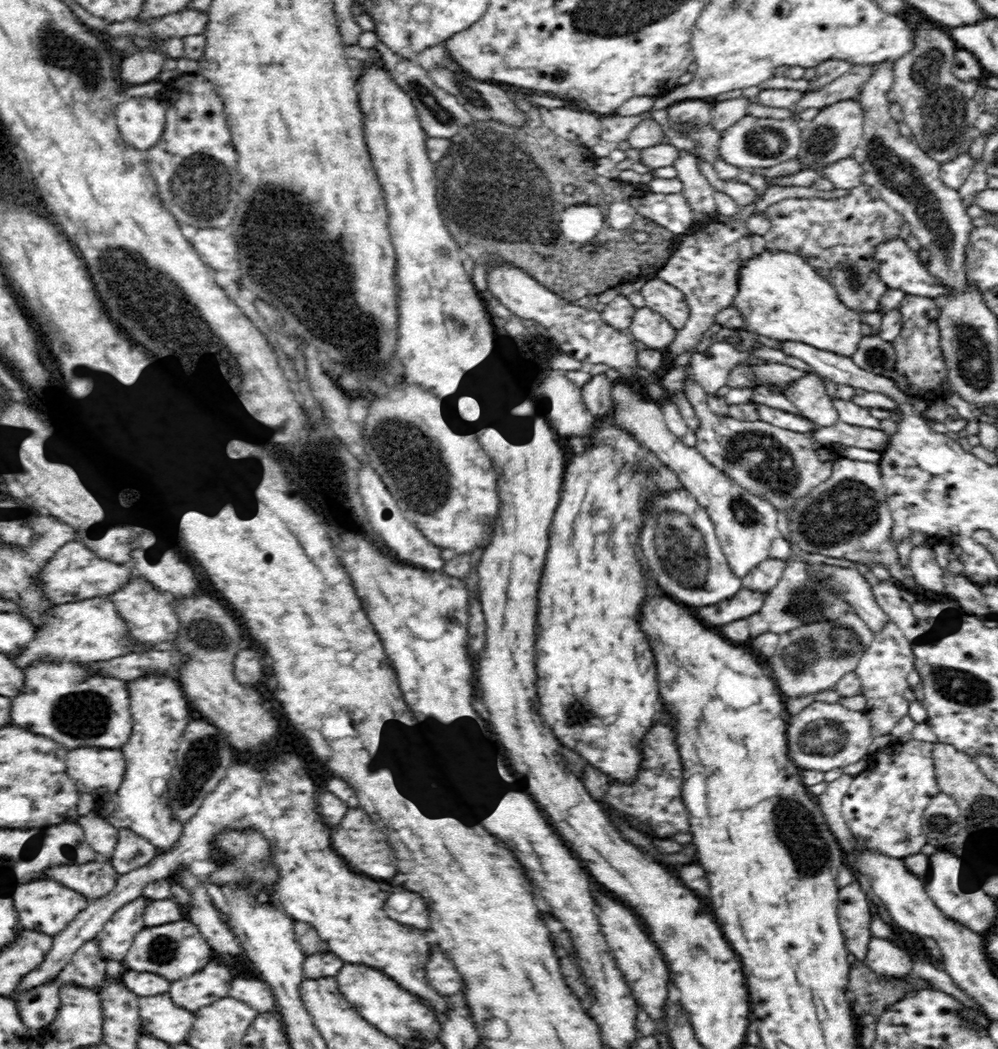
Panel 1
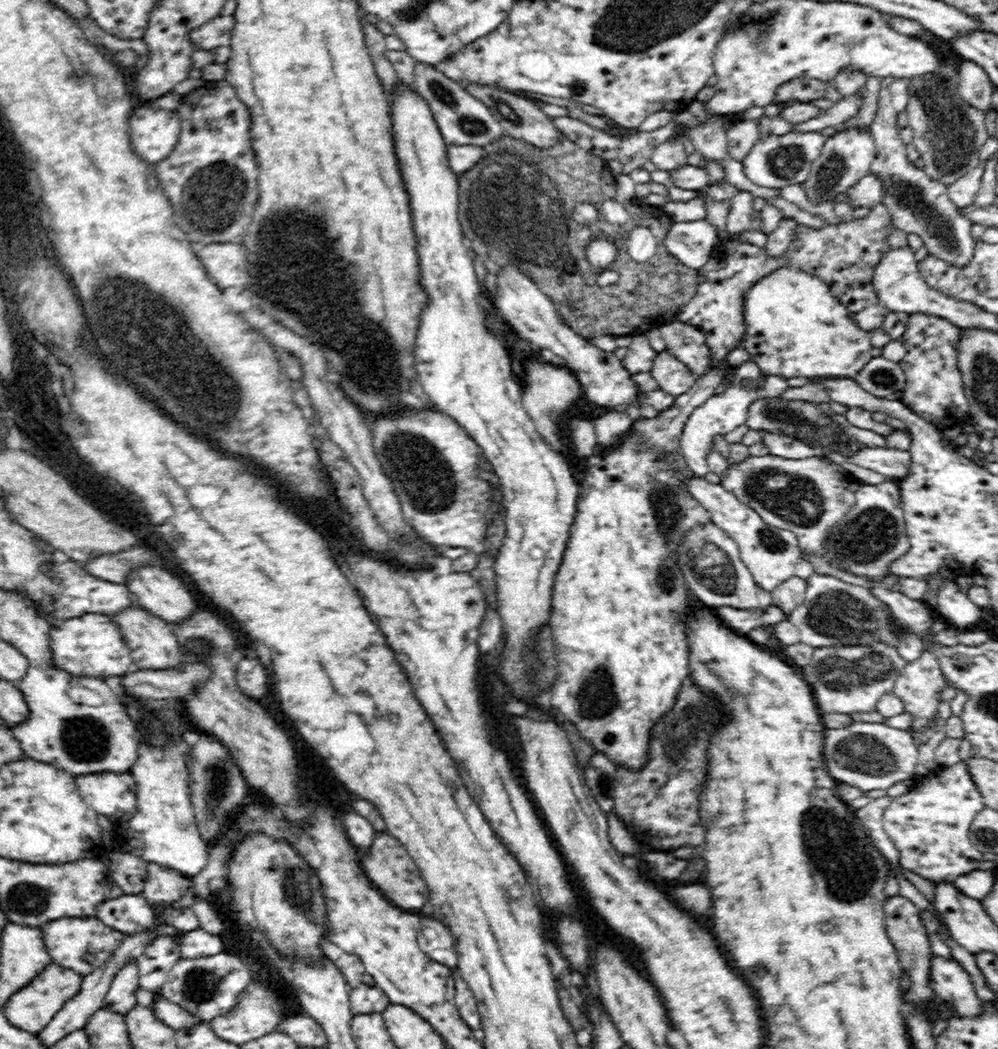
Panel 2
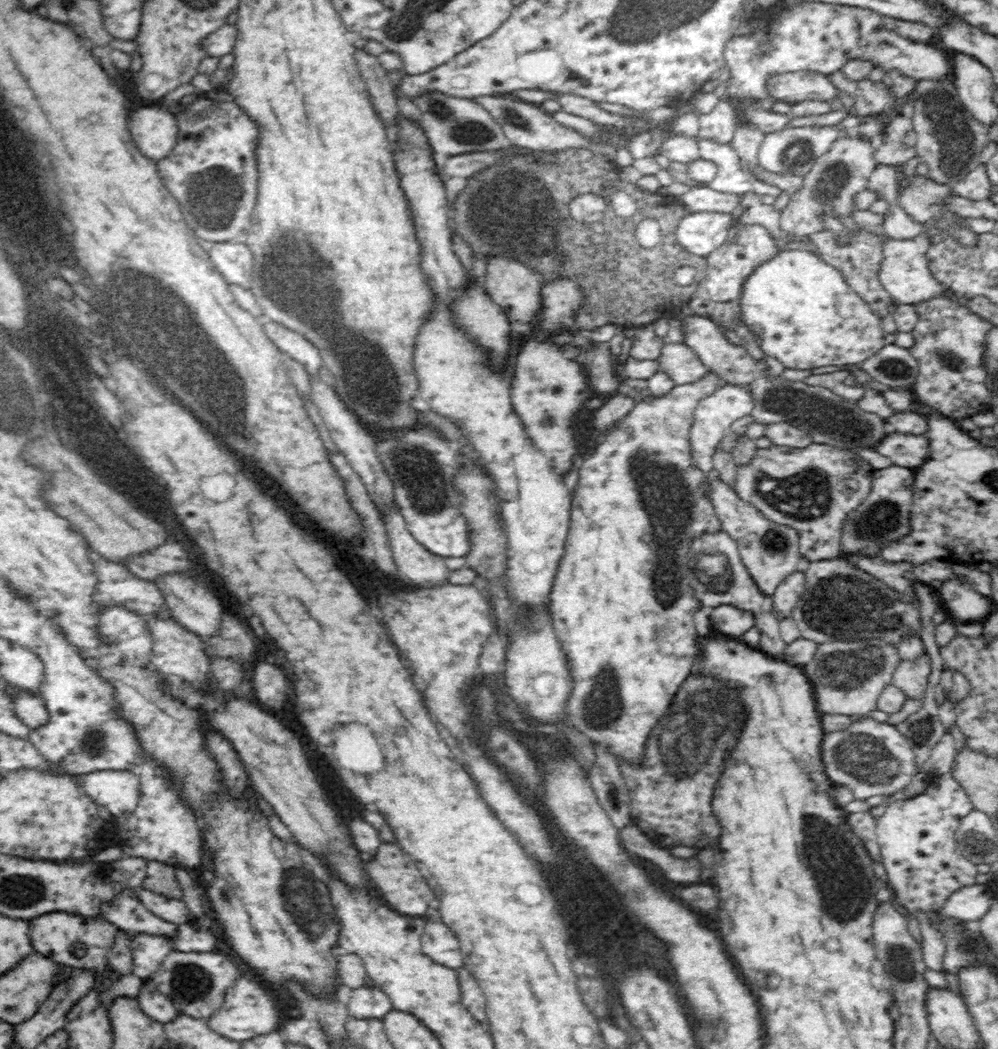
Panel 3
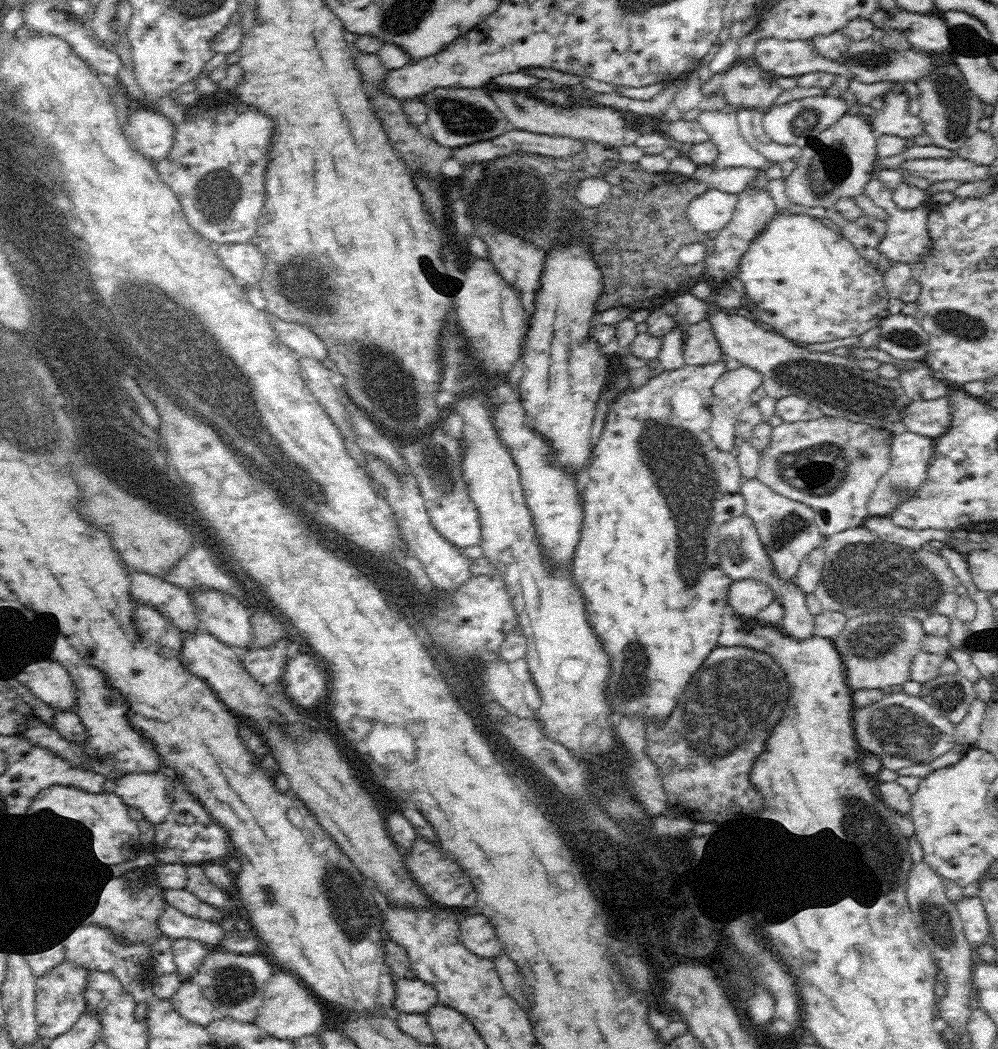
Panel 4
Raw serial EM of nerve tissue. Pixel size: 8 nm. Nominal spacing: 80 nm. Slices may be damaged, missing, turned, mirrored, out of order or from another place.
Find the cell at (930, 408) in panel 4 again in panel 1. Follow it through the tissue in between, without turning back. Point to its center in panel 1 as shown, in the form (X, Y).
(841, 434)

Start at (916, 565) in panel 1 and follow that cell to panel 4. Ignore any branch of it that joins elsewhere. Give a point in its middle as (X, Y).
(992, 574)

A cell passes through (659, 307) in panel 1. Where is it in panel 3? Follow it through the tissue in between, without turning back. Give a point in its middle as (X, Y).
(829, 419)

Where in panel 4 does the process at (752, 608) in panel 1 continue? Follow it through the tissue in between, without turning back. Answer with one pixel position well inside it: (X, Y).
(749, 598)

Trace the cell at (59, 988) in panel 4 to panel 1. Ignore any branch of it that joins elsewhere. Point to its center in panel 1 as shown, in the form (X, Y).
(1, 976)

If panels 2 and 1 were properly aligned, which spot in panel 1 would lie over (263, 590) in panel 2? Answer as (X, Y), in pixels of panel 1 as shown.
(273, 581)

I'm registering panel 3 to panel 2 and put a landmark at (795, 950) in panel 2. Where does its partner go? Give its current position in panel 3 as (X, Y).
(796, 963)

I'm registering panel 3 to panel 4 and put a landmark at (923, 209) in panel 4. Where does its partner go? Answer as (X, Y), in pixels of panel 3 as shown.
(918, 240)

